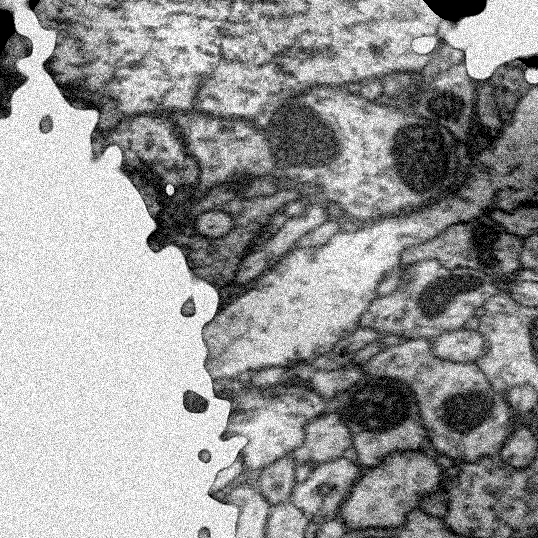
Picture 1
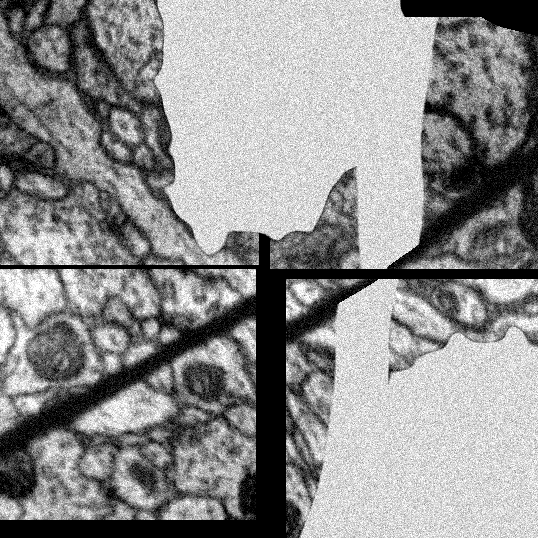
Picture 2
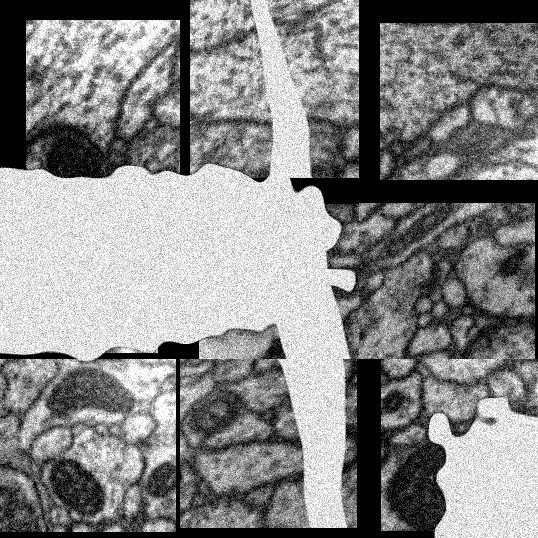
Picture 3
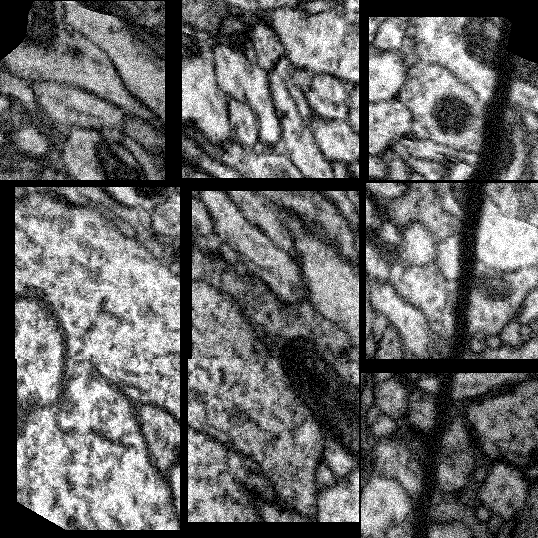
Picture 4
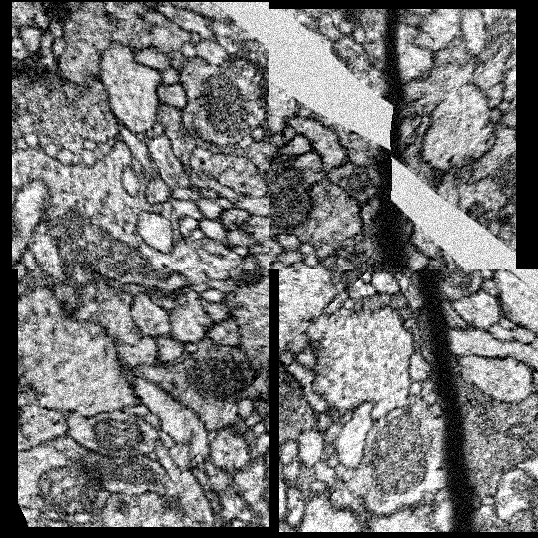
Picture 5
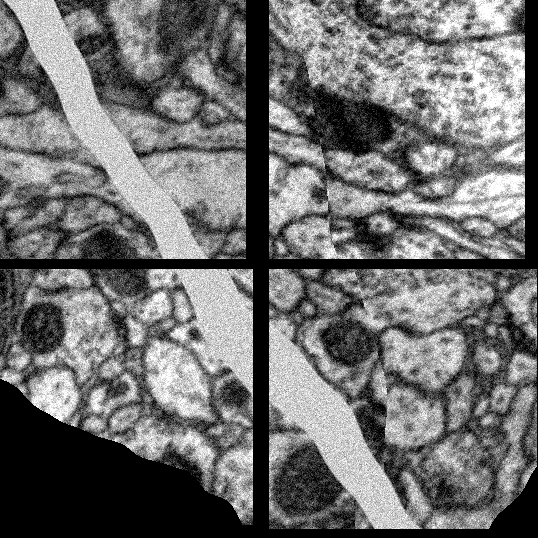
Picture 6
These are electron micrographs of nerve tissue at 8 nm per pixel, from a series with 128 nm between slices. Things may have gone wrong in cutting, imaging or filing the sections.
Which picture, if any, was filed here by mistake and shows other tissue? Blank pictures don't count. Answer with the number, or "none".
5

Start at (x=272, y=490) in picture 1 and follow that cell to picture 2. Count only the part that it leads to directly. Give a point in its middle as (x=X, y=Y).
(x=111, y=337)

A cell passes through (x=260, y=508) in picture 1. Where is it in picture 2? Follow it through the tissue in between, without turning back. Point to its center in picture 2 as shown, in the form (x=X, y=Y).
(x=33, y=292)

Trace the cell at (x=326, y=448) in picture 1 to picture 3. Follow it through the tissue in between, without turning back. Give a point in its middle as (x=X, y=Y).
(x=266, y=391)

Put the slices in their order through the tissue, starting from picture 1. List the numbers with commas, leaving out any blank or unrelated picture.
1, 3, 6, 2, 4

